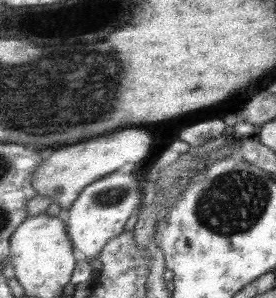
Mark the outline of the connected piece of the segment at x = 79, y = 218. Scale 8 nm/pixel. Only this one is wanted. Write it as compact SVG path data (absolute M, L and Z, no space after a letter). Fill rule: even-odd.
M116 171L84 186L68 211L62 215L67 222L71 242L86 260L97 258L106 241L117 237L134 208L140 204L140 182L136 172Z

